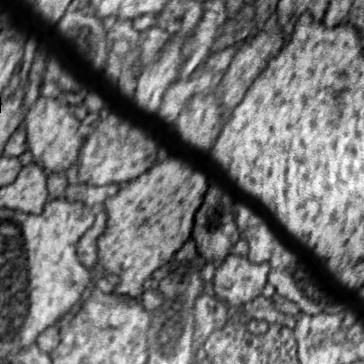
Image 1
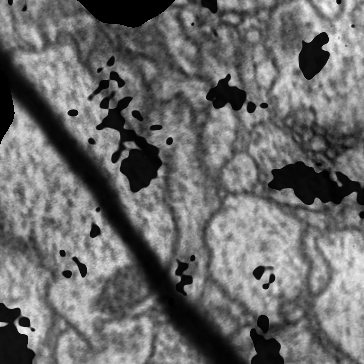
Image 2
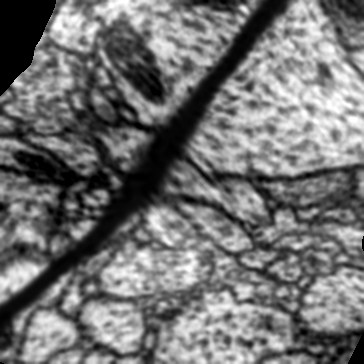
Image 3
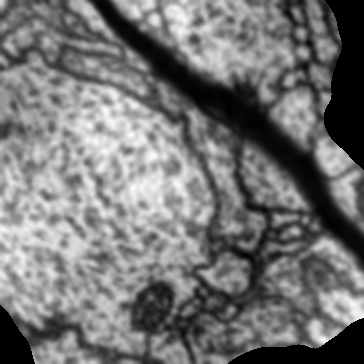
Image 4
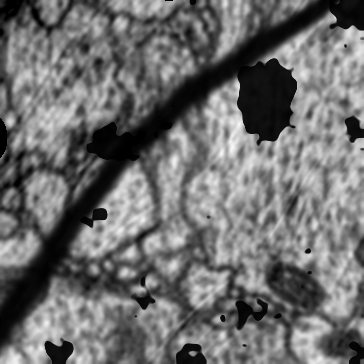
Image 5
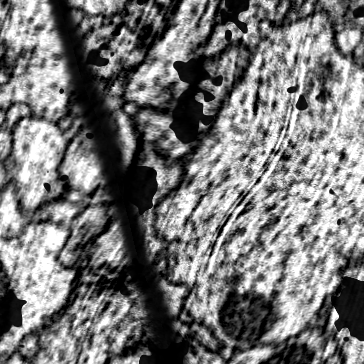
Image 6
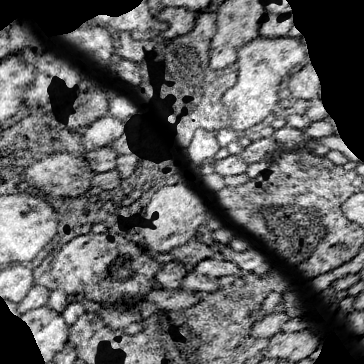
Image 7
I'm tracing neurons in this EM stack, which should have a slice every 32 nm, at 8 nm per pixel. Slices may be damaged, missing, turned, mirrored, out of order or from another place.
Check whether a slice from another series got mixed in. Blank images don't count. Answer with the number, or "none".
7

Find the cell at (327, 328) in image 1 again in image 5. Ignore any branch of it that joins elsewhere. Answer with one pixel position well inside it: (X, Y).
(318, 344)

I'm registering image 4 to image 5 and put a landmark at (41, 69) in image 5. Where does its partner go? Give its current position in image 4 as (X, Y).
(245, 11)

